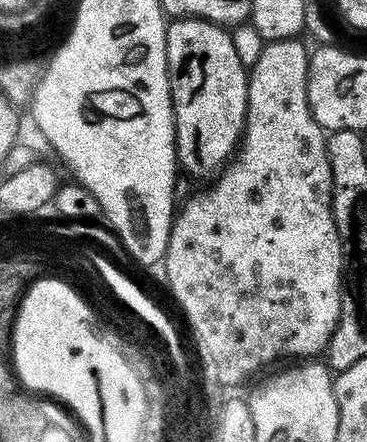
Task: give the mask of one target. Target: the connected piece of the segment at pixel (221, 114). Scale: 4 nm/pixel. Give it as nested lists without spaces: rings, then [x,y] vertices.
[[[194,16],[168,21],[165,53],[180,171],[197,180],[208,181],[229,163],[240,145],[247,114],[247,65],[239,62],[232,35],[222,25]]]

